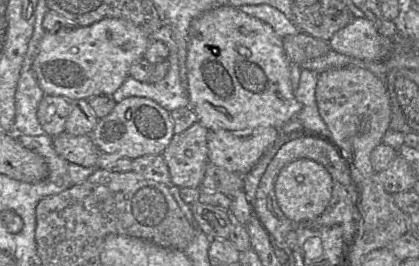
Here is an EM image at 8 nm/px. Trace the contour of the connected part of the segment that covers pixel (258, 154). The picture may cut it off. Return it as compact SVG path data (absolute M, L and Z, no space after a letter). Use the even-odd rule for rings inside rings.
M260 127L250 133L208 130L209 163L245 175L280 137L280 128Z

